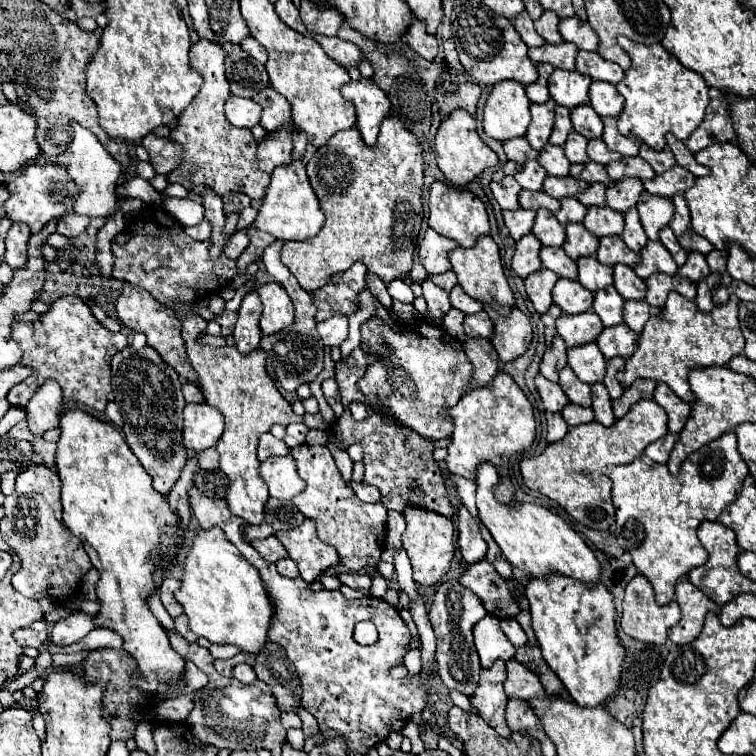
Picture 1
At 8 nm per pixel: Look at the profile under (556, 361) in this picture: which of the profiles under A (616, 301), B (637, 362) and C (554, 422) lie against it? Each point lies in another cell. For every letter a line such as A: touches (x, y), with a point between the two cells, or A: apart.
A: apart
B: apart
C: apart

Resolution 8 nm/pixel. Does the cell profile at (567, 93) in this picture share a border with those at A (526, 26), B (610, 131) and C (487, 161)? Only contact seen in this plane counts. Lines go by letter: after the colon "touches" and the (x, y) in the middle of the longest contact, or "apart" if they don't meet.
A: apart
B: apart
C: apart

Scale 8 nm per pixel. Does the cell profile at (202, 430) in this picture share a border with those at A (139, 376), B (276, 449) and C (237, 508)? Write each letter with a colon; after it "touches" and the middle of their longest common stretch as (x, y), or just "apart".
A: touches (182, 431)
B: apart
C: touches (222, 416)

